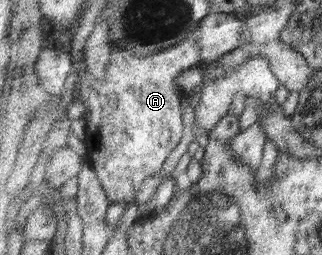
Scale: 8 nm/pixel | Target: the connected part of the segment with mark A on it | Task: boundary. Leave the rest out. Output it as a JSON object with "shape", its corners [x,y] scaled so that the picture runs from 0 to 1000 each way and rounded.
{"shape":[[[593,133],[562,149],[543,180],[457,227],[413,212],[404,196],[391,196],[388,180],[351,176],[342,255],[323,314],[304,314],[267,259],[252,263],[252,310],[233,376],[258,392],[258,408],[273,424],[273,439],[261,451],[270,471],[267,541],[258,553],[270,588],[267,624],[301,675],[314,729],[348,800],[413,796],[457,706],[500,671],[519,612],[556,573],[575,486],[562,447],[568,361],[547,333],[547,306],[565,282],[618,263],[624,251],[634,251],[627,192],[615,180],[612,141]]]}

